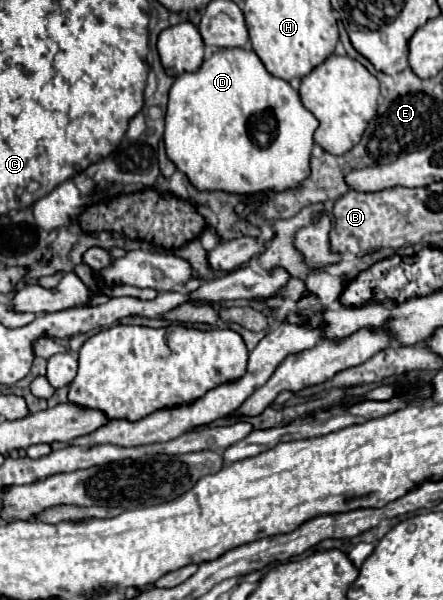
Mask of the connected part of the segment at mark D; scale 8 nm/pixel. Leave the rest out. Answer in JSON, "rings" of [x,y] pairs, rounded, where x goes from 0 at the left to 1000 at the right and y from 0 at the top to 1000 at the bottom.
{"rings":[[[521,80],[490,83],[445,120],[418,120],[395,130],[395,140],[381,150],[368,233],[381,267],[445,317],[503,317],[553,327],[634,320],[675,310],[675,303],[702,290],[698,263],[716,210],[720,203],[679,173],[675,157],[652,143],[652,137],[612,127],[571,83]]]}

